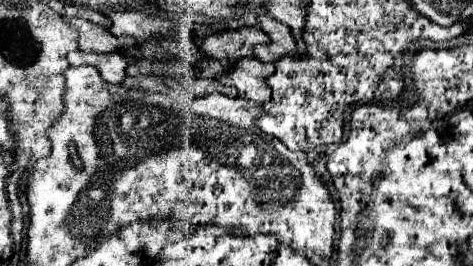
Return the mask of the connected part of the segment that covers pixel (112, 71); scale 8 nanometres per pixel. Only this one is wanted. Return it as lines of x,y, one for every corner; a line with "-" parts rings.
81,50
77,52
69,52
67,54
67,62
71,66
95,66
101,74
101,78
109,84
121,84
125,78
125,68
133,62
133,58
127,58
123,54
111,52
111,54
85,54

